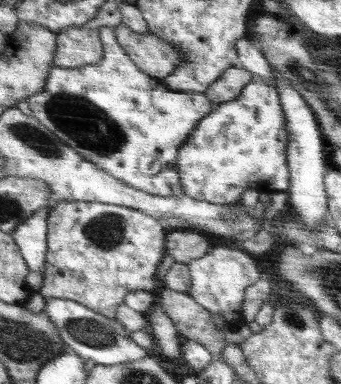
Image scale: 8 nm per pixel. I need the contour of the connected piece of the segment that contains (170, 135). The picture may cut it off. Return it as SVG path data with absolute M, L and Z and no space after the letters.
M103 26L99 37L104 46L104 58L98 64L80 68L52 67L43 91L26 100L32 116L53 131L66 146L73 147L82 158L97 163L102 170L128 186L162 197L182 196L179 148L199 123L213 112L215 105L205 93L170 90L161 79L140 71L122 50L114 28Z

